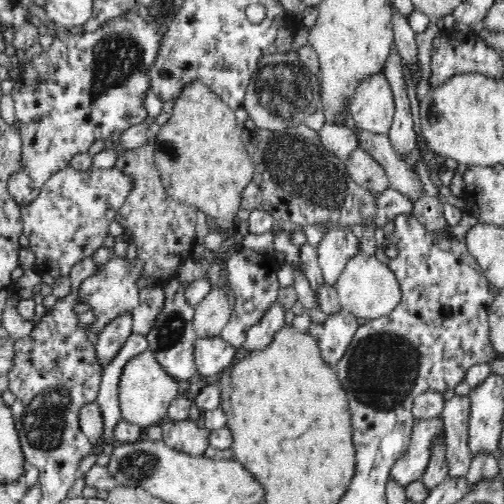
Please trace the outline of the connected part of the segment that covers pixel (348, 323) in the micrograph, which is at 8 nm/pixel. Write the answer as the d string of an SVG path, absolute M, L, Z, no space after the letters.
M344 310L331 314L317 335L323 359L335 370L336 363L344 356L354 333L359 327L357 317Z

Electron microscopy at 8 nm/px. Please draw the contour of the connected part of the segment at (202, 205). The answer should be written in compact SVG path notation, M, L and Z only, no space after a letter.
M189 83L180 92L170 118L158 128L152 142L155 164L167 193L214 218L222 228L220 232L234 228L236 213L241 208L241 194L256 169L242 141L245 126L238 124L234 111L206 83Z

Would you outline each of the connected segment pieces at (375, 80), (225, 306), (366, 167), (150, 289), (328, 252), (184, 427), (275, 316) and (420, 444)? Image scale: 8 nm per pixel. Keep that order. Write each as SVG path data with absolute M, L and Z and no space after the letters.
M382 73L362 79L349 104L349 112L358 128L378 134L389 132L394 111L392 86Z
M213 287L200 303L193 306L193 327L198 337L218 336L230 320L232 306L224 288Z
M358 148L345 160L348 174L356 184L374 192L384 192L390 186L387 171L372 156Z
M147 286L140 289L139 304L131 312L133 318L132 330L136 334L146 336L155 325L160 312L167 303L167 296L162 286Z
M324 221L326 232L317 245L318 262L324 282L334 285L344 267L360 250L360 240L348 228L334 221Z
M192 420L172 421L160 423L162 440L166 445L177 451L203 456L209 445L207 428L199 428Z
M272 303L263 317L247 330L245 341L240 349L253 351L272 342L273 334L276 334L276 331L279 331L285 325L284 312L284 307L280 303Z
M441 417L432 419L415 419L408 450L392 466L390 477L398 485L405 487L411 482L420 481L427 469L431 455L431 444L444 436Z

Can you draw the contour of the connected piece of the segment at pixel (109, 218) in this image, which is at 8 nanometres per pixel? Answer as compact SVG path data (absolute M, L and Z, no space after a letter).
M68 166L53 174L44 184L38 197L30 204L21 206L23 234L28 237L30 248L35 252L35 269L41 274L50 274L54 279L69 276L71 268L84 258L89 258L102 246L108 236L110 222L114 222L120 208L127 200L128 194L135 186L135 180L116 167L88 170L76 170Z

